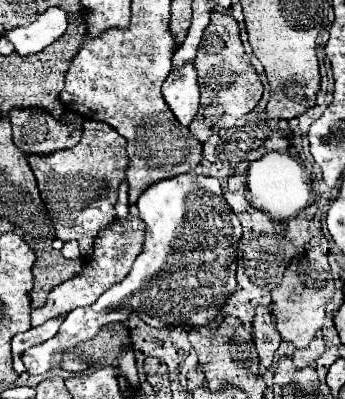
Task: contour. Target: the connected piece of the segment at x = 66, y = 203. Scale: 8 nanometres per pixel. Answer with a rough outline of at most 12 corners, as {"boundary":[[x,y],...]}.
{"boundary":[[85,120],[77,146],[27,156],[57,238],[91,258],[115,220],[127,140]]}

